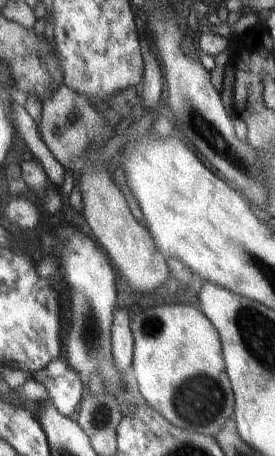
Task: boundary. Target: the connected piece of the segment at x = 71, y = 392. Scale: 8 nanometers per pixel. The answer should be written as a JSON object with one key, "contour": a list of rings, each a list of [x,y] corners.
{"contour":[[[46,368],[32,375],[39,384],[46,387],[51,404],[63,416],[69,417],[75,410],[78,410],[78,406],[83,400],[83,385],[85,382],[75,370],[68,369],[63,375],[54,375]]]}

